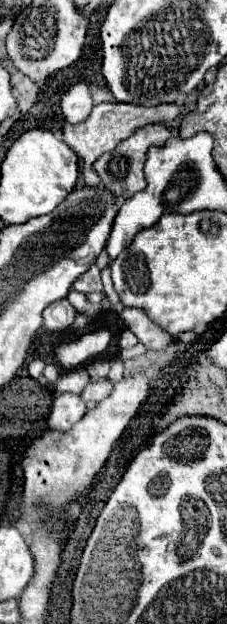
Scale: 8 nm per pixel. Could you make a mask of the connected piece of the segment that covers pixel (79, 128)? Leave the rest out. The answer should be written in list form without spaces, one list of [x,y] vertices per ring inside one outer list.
[[[114,102],[114,104],[96,104],[90,112],[90,116],[80,122],[80,124],[62,124],[62,138],[64,142],[78,154],[80,162],[82,162],[82,174],[86,180],[86,186],[98,186],[98,174],[94,174],[94,160],[98,160],[98,156],[102,156],[104,152],[110,152],[118,146],[118,142],[126,140],[130,134],[134,134],[134,130],[146,126],[146,124],[154,124],[154,122],[170,122],[174,118],[178,118],[182,114],[182,106],[178,104],[162,104],[162,106],[154,106],[154,108],[144,108],[144,106],[134,106],[134,104],[122,104],[122,102]]]

